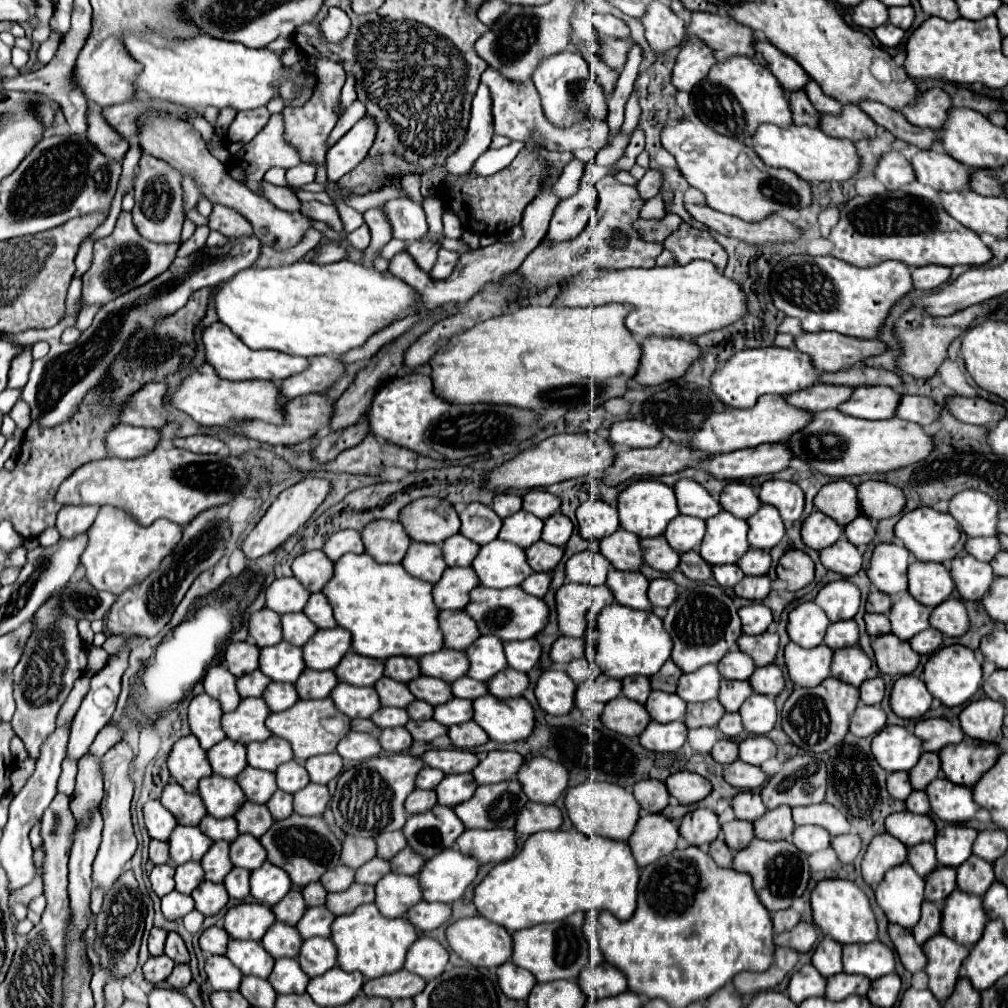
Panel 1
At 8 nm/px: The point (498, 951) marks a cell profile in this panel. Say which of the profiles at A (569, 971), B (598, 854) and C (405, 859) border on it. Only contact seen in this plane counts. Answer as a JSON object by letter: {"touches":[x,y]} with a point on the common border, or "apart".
{"A":{"touches":[512,948]},"B":{"touches":[491,920]},"C":"apart"}

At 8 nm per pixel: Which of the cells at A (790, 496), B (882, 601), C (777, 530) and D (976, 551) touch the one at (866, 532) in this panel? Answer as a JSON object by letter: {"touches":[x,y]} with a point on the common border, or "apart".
{"A":"apart","B":"apart","C":"apart","D":"apart"}

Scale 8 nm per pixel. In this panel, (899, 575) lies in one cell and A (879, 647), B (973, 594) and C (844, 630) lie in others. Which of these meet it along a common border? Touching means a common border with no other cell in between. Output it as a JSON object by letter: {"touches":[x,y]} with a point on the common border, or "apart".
{"A":"apart","B":"apart","C":"apart"}

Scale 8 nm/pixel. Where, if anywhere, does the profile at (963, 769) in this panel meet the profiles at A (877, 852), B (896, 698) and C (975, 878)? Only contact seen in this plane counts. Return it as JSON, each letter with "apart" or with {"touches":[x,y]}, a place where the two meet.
{"A":"apart","B":"apart","C":"apart"}

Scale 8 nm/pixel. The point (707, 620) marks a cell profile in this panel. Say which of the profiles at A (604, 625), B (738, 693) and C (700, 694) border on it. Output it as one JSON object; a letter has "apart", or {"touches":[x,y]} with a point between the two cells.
{"A":{"touches":[669,636]},"B":"apart","C":{"touches":[699,667]}}

